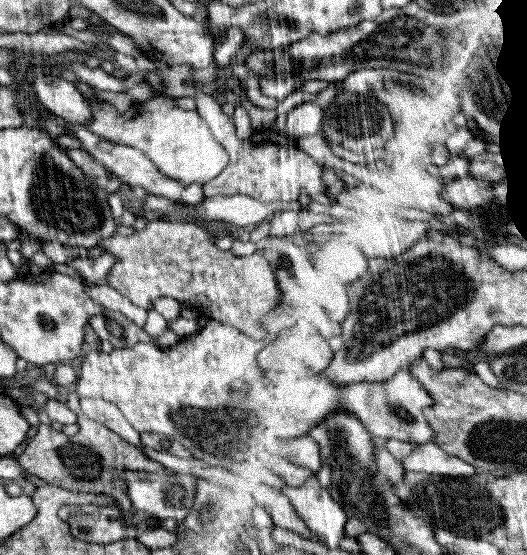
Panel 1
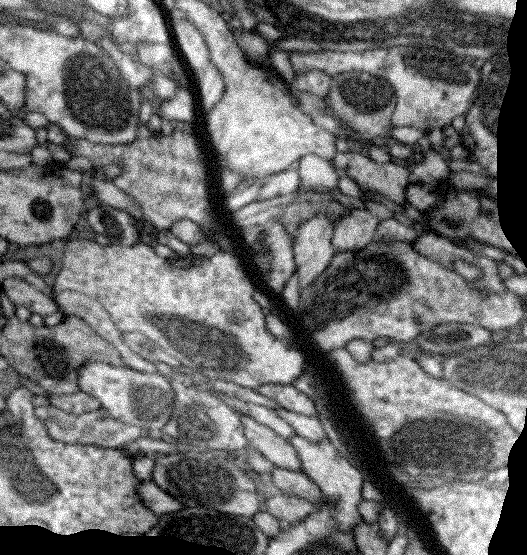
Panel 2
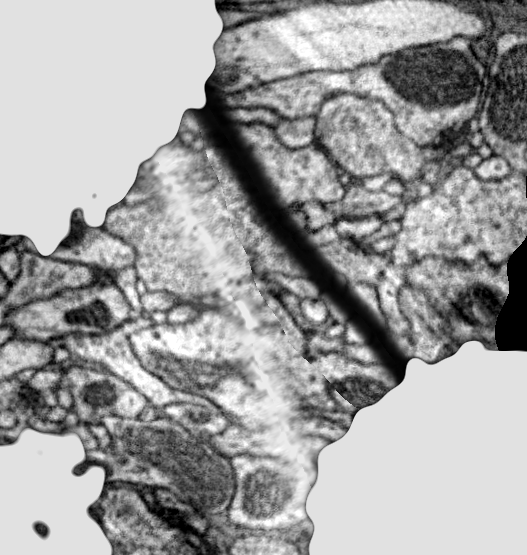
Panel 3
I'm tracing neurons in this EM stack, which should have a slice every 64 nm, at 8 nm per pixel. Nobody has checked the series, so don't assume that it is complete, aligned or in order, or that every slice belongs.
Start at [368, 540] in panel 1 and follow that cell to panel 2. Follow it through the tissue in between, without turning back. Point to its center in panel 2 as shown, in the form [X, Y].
[388, 521]

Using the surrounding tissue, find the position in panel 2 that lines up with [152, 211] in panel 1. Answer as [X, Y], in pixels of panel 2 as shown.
[182, 120]

